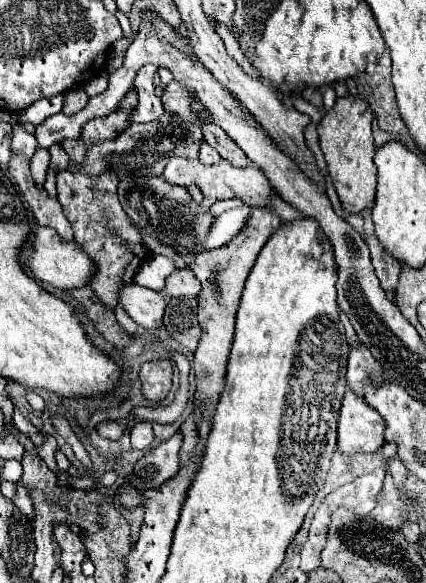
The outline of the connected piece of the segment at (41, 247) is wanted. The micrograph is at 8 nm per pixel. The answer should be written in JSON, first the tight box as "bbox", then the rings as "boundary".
{"bbox":[29,227,97,289],"boundary":[[[39,227],[39,233],[35,235],[35,249],[29,261],[29,269],[33,273],[35,279],[49,283],[57,289],[79,289],[85,287],[91,277],[97,273],[97,265],[93,263],[91,257],[87,257],[87,253],[83,251],[81,245],[77,245],[75,241],[65,241],[57,235],[55,229],[49,227]]]}

